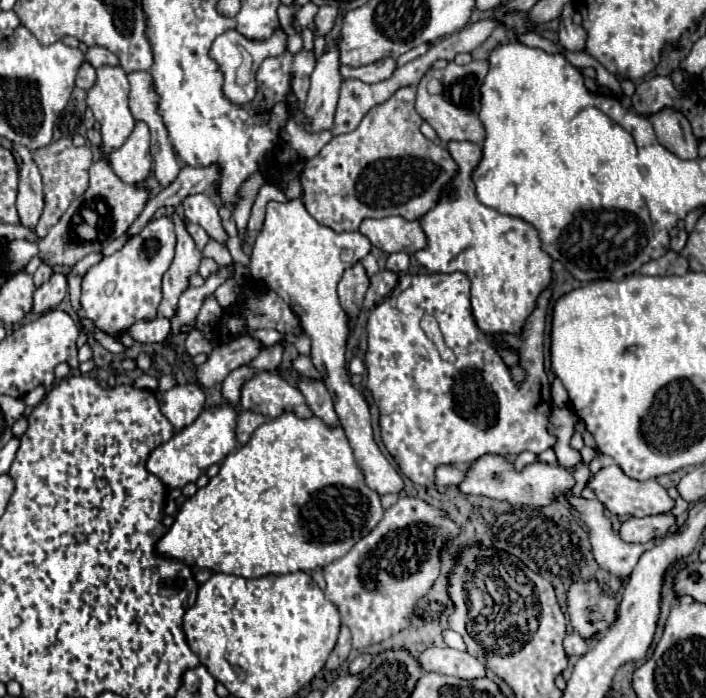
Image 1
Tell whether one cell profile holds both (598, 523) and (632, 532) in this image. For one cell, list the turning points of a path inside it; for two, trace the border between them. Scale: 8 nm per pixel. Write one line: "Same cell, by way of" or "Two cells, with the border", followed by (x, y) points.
Two cells, with the border (616, 528), (618, 536), (624, 542), (634, 544), (646, 544), (652, 539), (664, 537)

